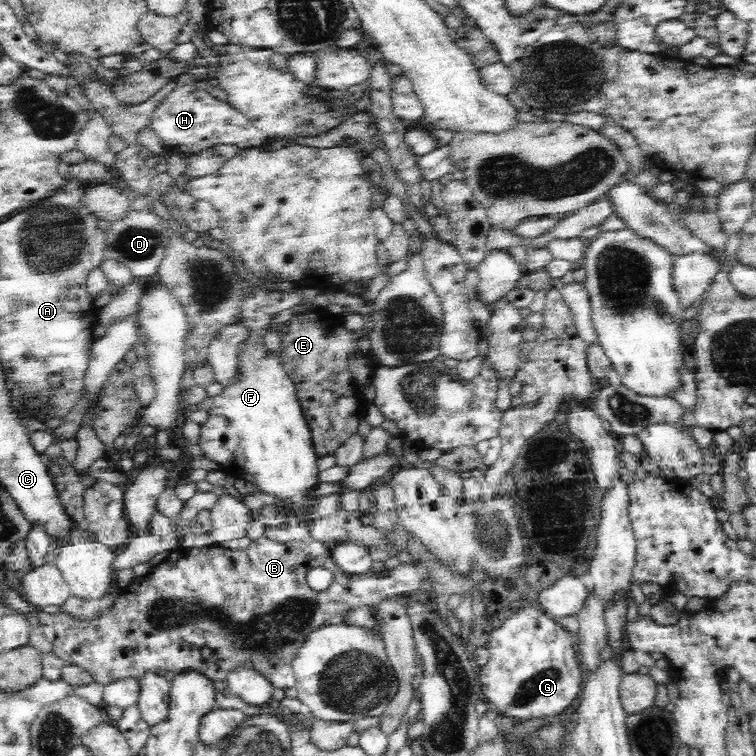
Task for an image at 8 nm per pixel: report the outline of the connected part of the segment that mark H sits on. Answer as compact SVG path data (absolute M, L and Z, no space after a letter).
M196 84L178 86L175 90L172 90L163 99L163 102L158 104L157 110L149 118L149 128L152 128L156 132L158 139L166 150L187 155L198 154L202 149L211 148L220 144L236 146L239 151L260 148L260 146L266 144L264 143L264 140L266 140L264 132L258 130L258 128L254 128L252 122L242 112L238 112L236 108L233 108L226 101L222 102L222 100L217 100L207 90L198 88Z

